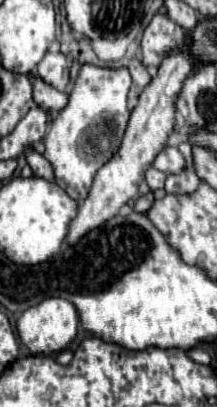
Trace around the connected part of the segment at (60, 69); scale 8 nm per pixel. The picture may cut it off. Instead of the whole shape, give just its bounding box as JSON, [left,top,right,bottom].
[37,52,69,92]

